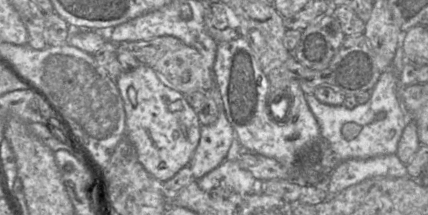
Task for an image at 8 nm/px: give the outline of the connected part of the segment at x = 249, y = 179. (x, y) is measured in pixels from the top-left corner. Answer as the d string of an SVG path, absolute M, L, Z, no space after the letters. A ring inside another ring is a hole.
M226 159L198 179L197 183L205 192L211 192L220 185L229 185L236 193L251 194L262 192L263 181L256 179L249 171L243 169L236 159Z

